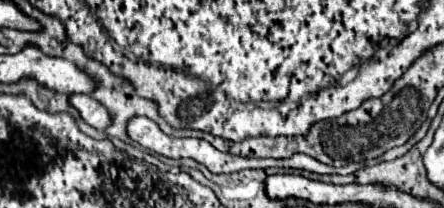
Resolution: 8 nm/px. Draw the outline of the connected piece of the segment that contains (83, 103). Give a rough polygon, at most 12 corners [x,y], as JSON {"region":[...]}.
{"region":[[70,95],[68,103],[100,131],[108,111],[90,95]]}

